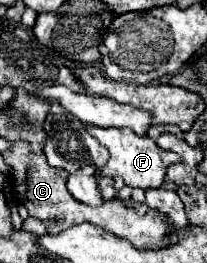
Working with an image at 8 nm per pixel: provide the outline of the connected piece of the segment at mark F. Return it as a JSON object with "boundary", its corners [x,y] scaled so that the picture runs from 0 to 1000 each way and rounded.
{"boundary":[[[411,479],[411,494],[469,525],[517,570],[527,570],[527,608],[517,624],[488,639],[488,669],[585,669],[604,684],[604,700],[643,707],[643,715],[768,715],[797,684],[797,646],[826,616],[865,616],[874,601],[836,578],[778,570],[729,525],[700,517],[662,517],[652,502],[614,494],[614,487],[478,487],[478,479]]]}

